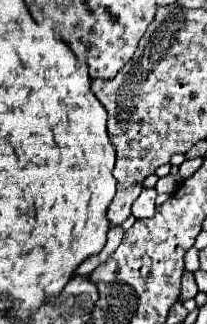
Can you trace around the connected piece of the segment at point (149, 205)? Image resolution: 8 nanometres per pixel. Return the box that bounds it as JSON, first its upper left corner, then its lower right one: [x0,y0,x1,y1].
[132,188,158,218]

